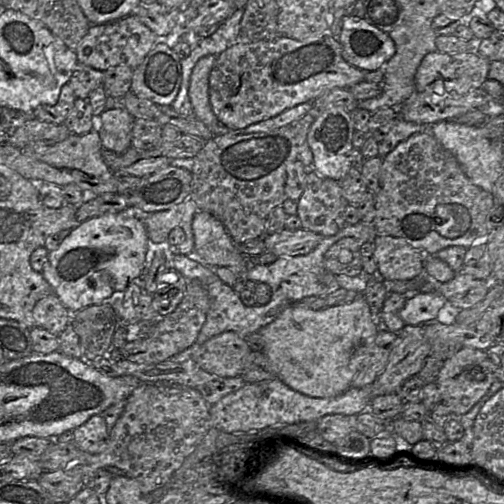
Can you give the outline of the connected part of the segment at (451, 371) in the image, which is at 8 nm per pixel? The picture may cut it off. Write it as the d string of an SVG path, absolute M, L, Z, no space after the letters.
M463 347L450 358L443 361L435 382L441 393L441 401L452 414L462 416L468 412L489 390L496 380L497 365L486 350Z

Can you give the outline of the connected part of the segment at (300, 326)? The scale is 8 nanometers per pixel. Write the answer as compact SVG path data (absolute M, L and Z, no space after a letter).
M330 280L331 306L317 307L307 299L290 300L284 304L278 317L260 329L266 355L275 377L291 389L315 398L333 397L351 387L352 373L349 362L355 349L370 342L377 334L378 327L369 314L369 309L360 295L354 294L359 286L342 286L342 282Z

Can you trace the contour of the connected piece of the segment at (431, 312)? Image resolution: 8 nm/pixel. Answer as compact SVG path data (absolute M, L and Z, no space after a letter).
M414 294L398 313L405 326L425 325L437 321L443 311L443 300L436 294Z

